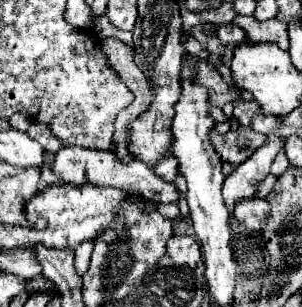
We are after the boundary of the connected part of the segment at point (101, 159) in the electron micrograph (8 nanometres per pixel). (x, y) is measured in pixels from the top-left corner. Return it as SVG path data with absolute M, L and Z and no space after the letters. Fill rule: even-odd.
M63 147L61 151L53 153L53 161L49 161L51 171L61 177L69 185L95 185L95 187L119 187L123 191L133 189L139 191L145 199L151 201L177 201L177 189L173 183L163 181L157 177L143 161L131 161L125 163L111 151L99 151L99 149L83 149L83 147Z

